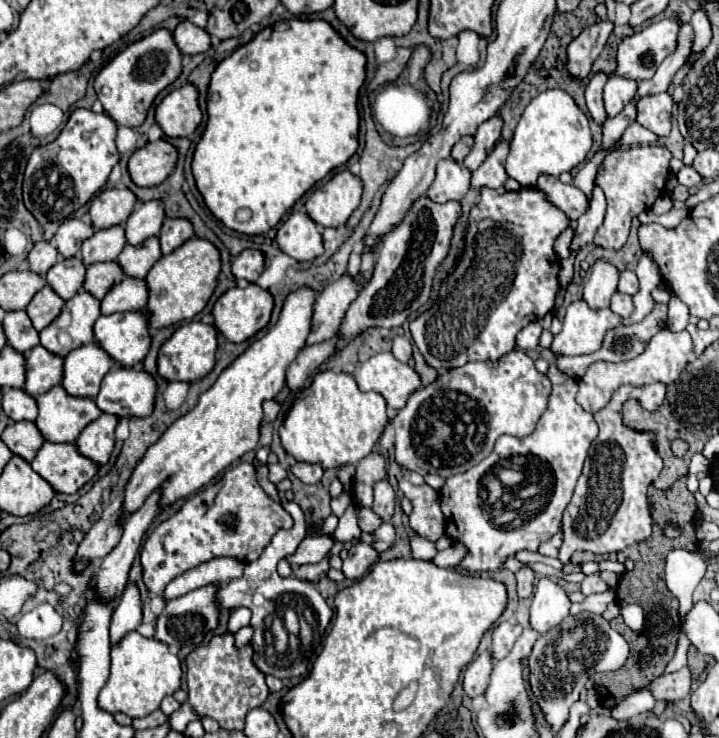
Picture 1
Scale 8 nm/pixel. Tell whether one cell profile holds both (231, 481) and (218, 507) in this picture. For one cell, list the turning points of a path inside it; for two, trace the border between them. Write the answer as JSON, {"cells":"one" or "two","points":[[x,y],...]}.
{"cells":"one","points":[[222,494]]}

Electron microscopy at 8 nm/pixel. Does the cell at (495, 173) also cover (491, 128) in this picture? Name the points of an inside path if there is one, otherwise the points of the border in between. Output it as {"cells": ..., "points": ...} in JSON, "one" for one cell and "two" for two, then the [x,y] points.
{"cells":"two","points":[[470,172],[476,171],[483,164],[483,161],[485,161],[487,155],[498,145],[498,142],[500,142]]}

